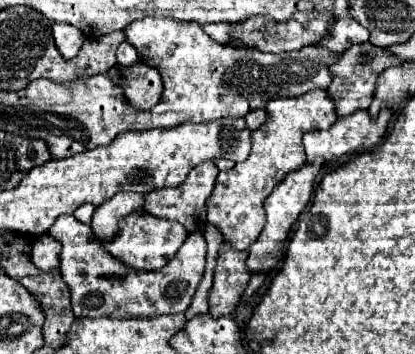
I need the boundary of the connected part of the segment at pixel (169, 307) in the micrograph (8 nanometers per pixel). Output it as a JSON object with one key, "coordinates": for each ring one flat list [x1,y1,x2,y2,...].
{"coordinates":[[71,214,55,220,49,234,61,242,59,272,71,290,71,306,77,318,151,318,185,312,203,278,207,244,201,232,189,234,175,258,161,270,131,270,123,266,123,262,103,250,103,244,91,234,91,228]]}

